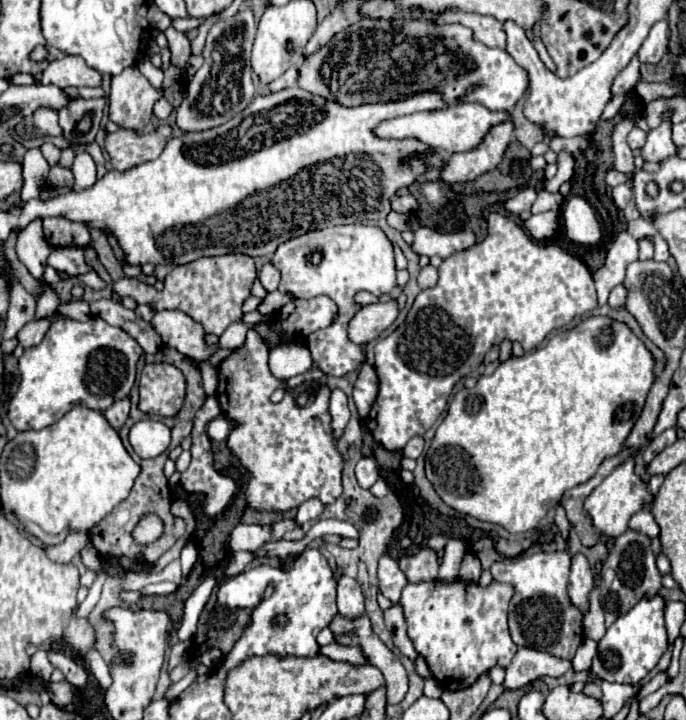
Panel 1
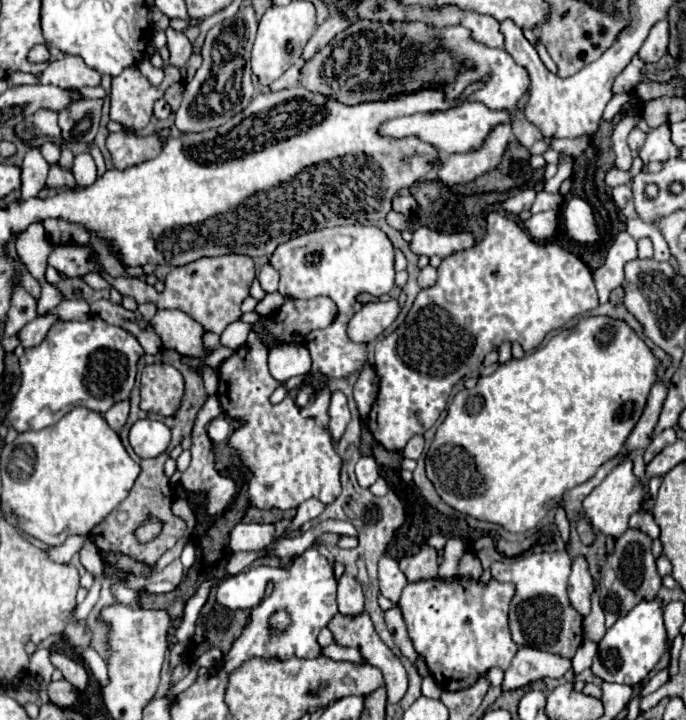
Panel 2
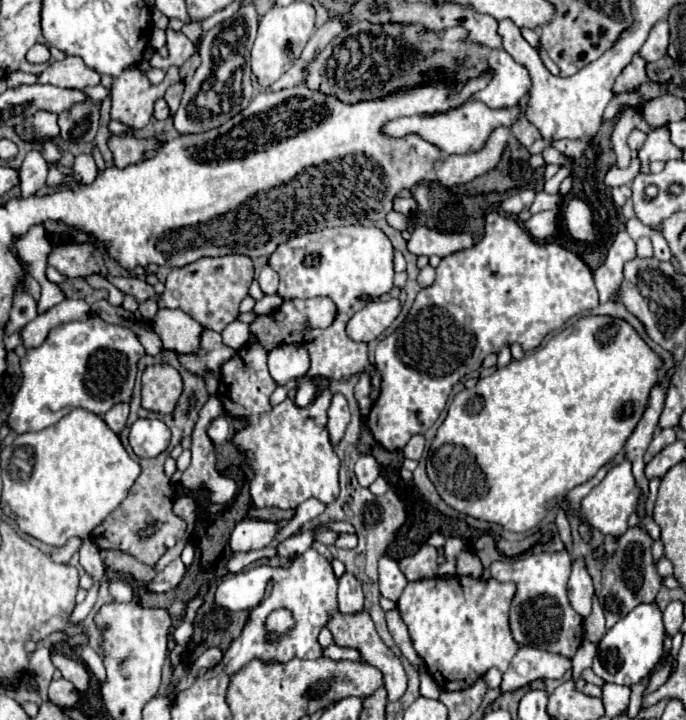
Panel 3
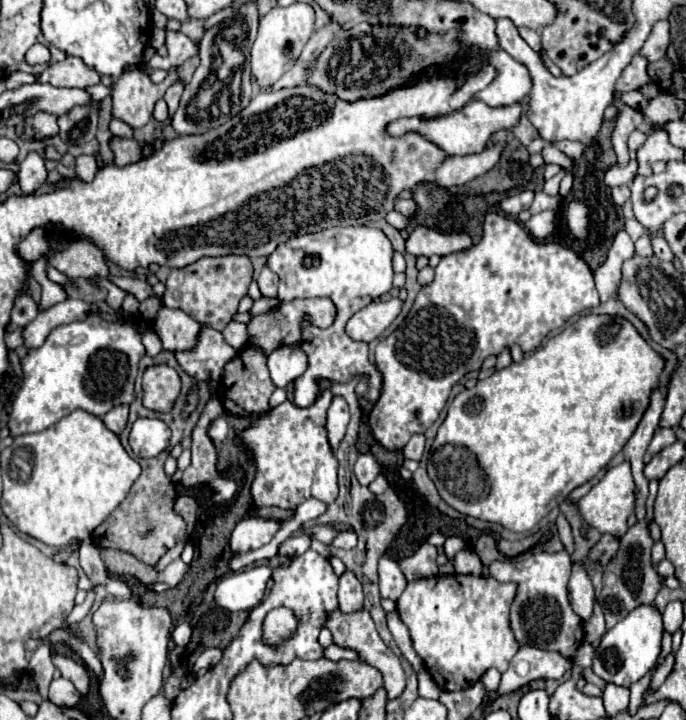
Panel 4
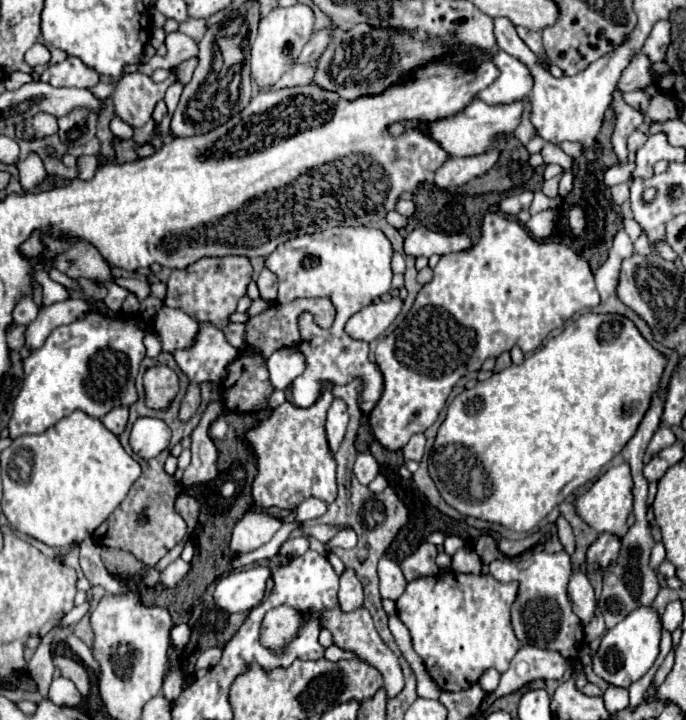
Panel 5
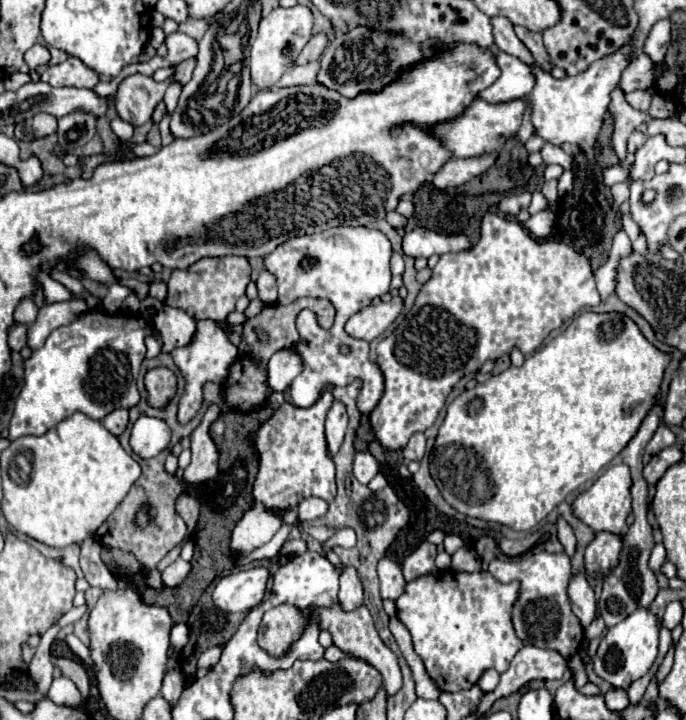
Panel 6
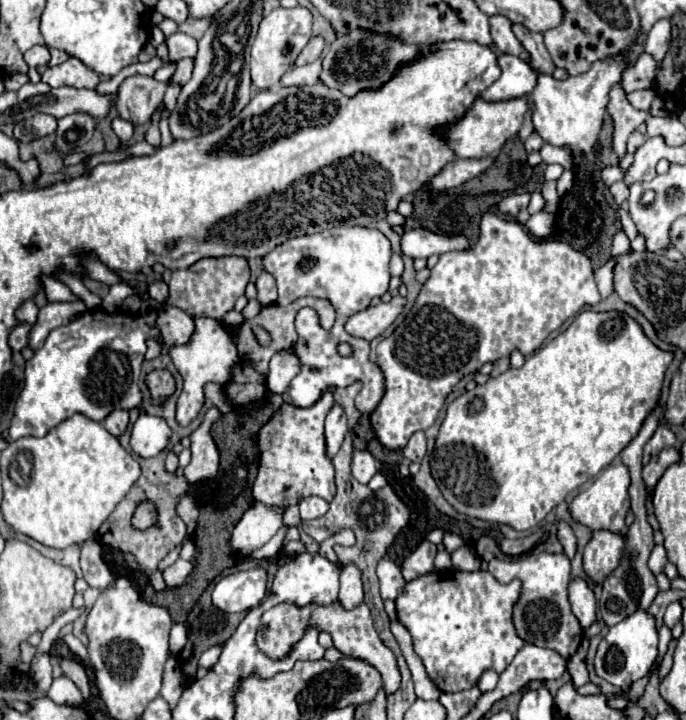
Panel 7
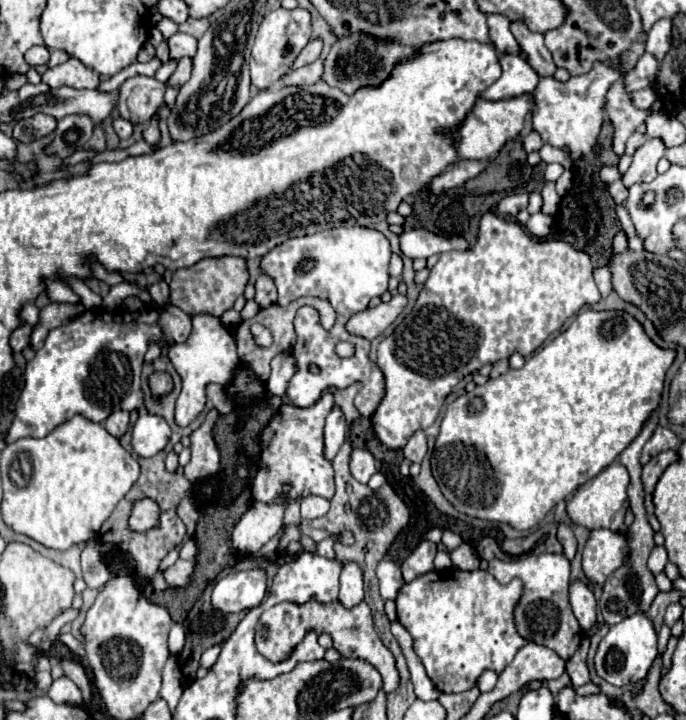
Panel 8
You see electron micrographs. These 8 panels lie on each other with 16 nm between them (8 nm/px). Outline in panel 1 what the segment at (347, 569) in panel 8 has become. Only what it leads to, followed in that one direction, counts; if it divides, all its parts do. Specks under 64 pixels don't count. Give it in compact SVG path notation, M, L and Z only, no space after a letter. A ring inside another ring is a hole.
M342 576L338 580L338 612L346 618L356 618L364 614L364 596L360 590L360 584L350 578L350 576Z

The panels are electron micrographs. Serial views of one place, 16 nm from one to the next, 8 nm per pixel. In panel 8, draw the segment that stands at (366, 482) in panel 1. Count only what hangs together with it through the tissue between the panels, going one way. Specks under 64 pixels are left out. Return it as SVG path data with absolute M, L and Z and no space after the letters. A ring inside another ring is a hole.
M352 448L352 456L350 456L350 472L352 476L366 484L370 480L370 476L376 472L376 460L370 454L370 450L360 450L360 448Z

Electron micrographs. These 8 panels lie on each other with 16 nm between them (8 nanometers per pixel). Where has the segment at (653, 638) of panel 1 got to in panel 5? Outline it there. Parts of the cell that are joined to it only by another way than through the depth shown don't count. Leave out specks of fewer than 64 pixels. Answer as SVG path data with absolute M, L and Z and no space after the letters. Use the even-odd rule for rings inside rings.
M636 608L632 614L628 614L622 622L618 622L602 636L600 648L592 660L594 672L612 686L628 688L632 682L640 680L652 668L658 656L660 630L662 624L656 612L652 612L650 608Z

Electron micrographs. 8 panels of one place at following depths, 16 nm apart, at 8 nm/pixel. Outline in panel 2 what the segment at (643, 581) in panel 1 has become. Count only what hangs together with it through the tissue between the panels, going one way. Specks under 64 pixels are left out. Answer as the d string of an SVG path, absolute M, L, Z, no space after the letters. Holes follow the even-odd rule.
M628 528L620 538L616 538L616 548L602 566L600 604L606 614L606 628L612 628L612 624L620 620L620 616L626 616L636 604L640 604L640 600L656 598L662 586L662 578L656 570L656 562L650 552L650 546L652 546L652 538L638 528Z

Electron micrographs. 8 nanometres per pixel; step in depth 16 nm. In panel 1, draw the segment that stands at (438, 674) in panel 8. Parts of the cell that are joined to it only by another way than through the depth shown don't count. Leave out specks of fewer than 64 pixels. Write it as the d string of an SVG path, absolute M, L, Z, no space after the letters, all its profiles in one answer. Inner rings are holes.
M432 580L432 582L418 582L418 584L408 584L402 590L400 604L404 608L404 618L408 624L408 636L414 642L414 648L420 656L426 658L428 668L434 676L434 680L440 684L444 690L460 690L472 686L482 674L486 674L492 666L508 668L510 660L514 658L518 646L510 638L508 630L508 604L514 594L512 584L500 584L492 580L486 588L480 586L478 582L468 582L468 580L454 580L454 582L442 582L442 580Z

